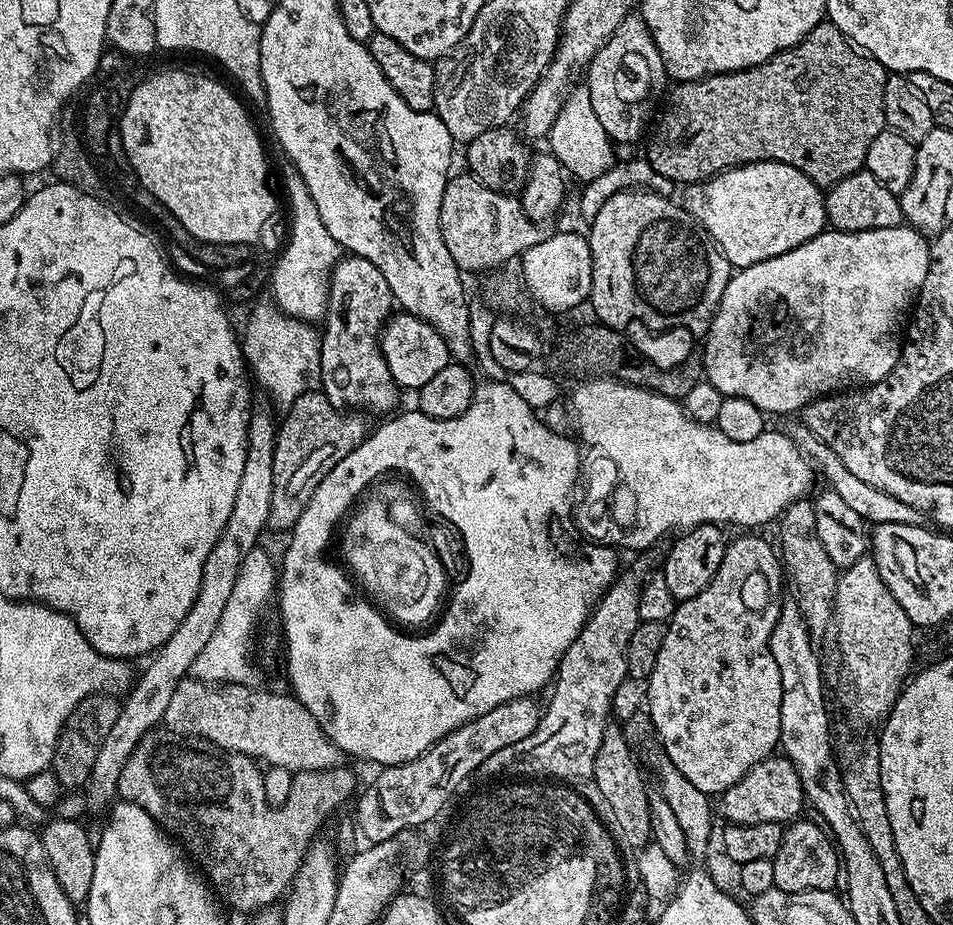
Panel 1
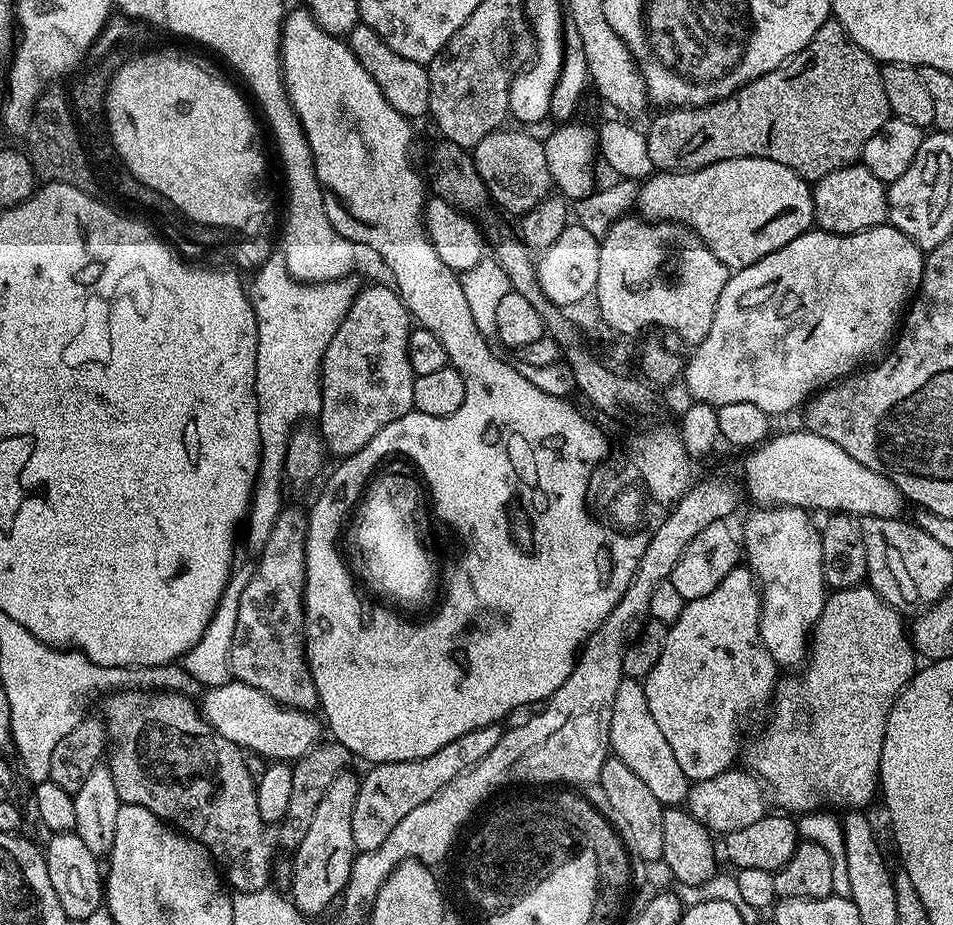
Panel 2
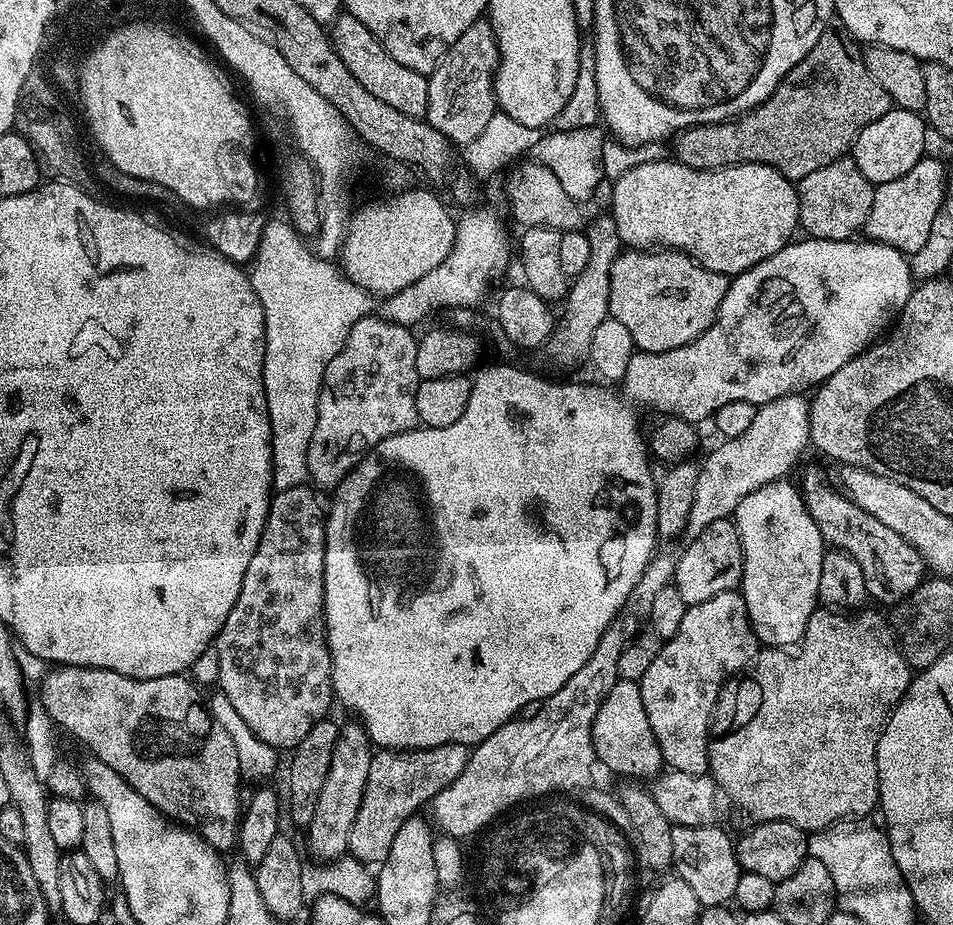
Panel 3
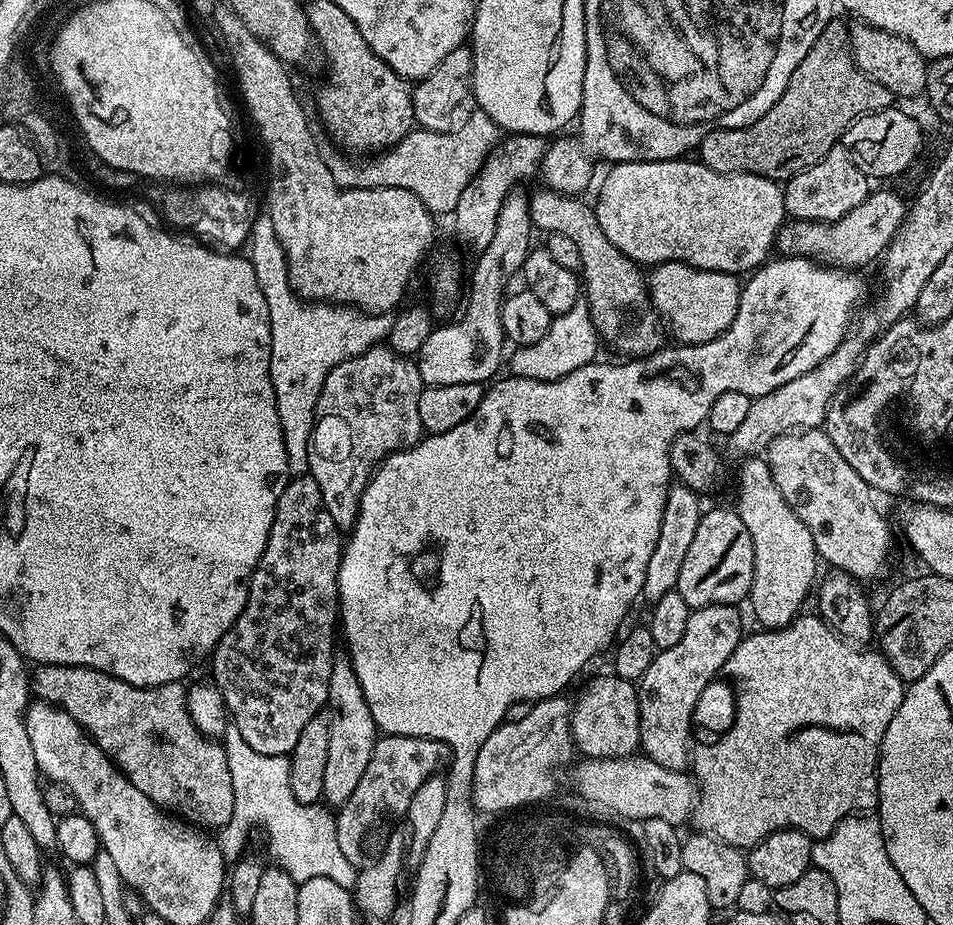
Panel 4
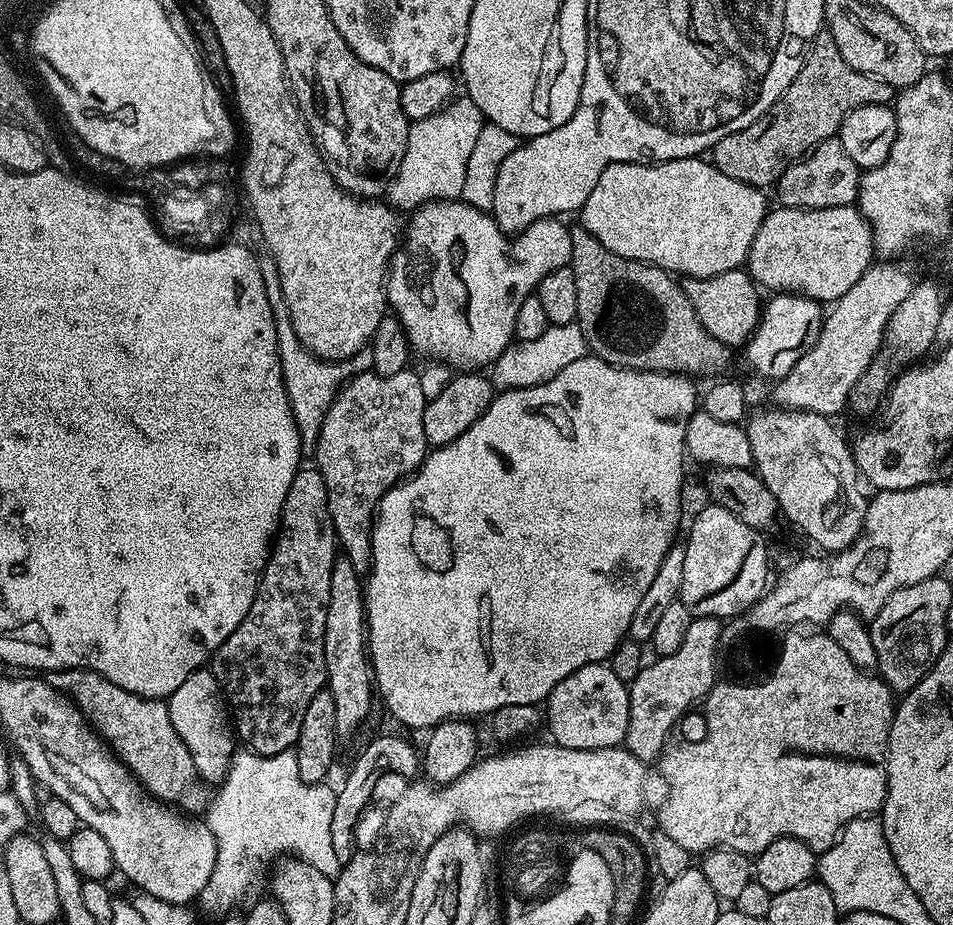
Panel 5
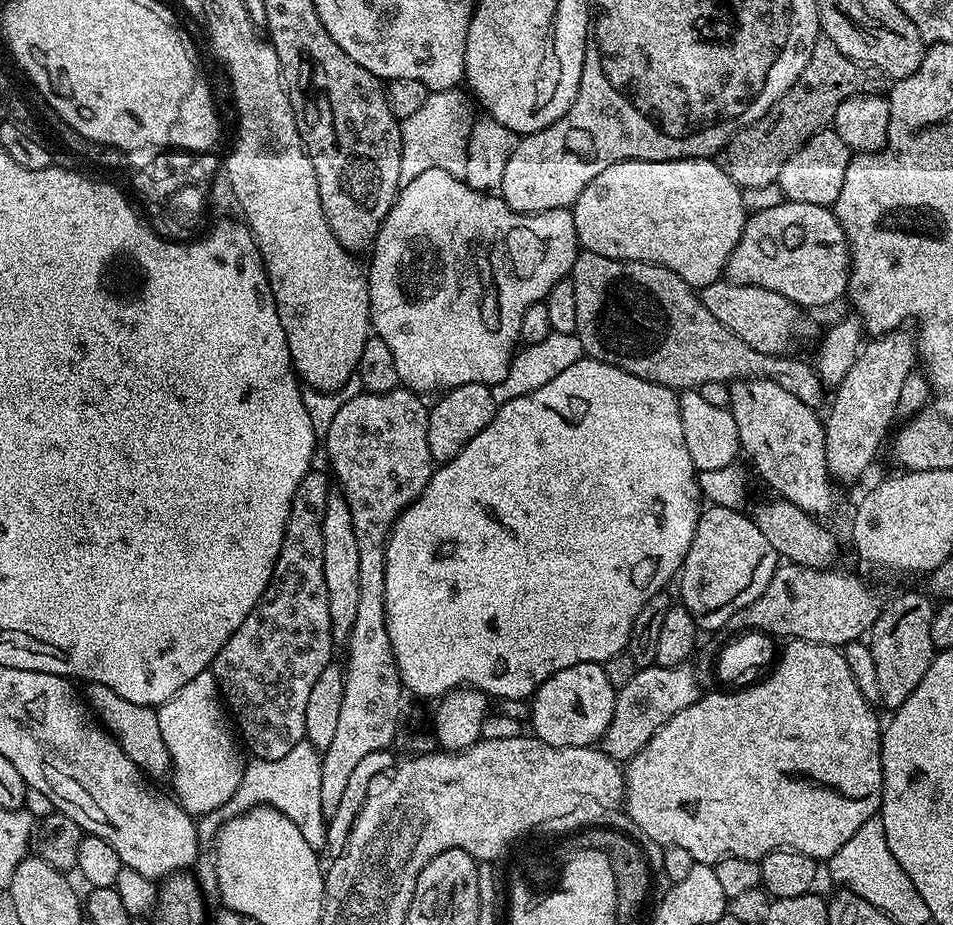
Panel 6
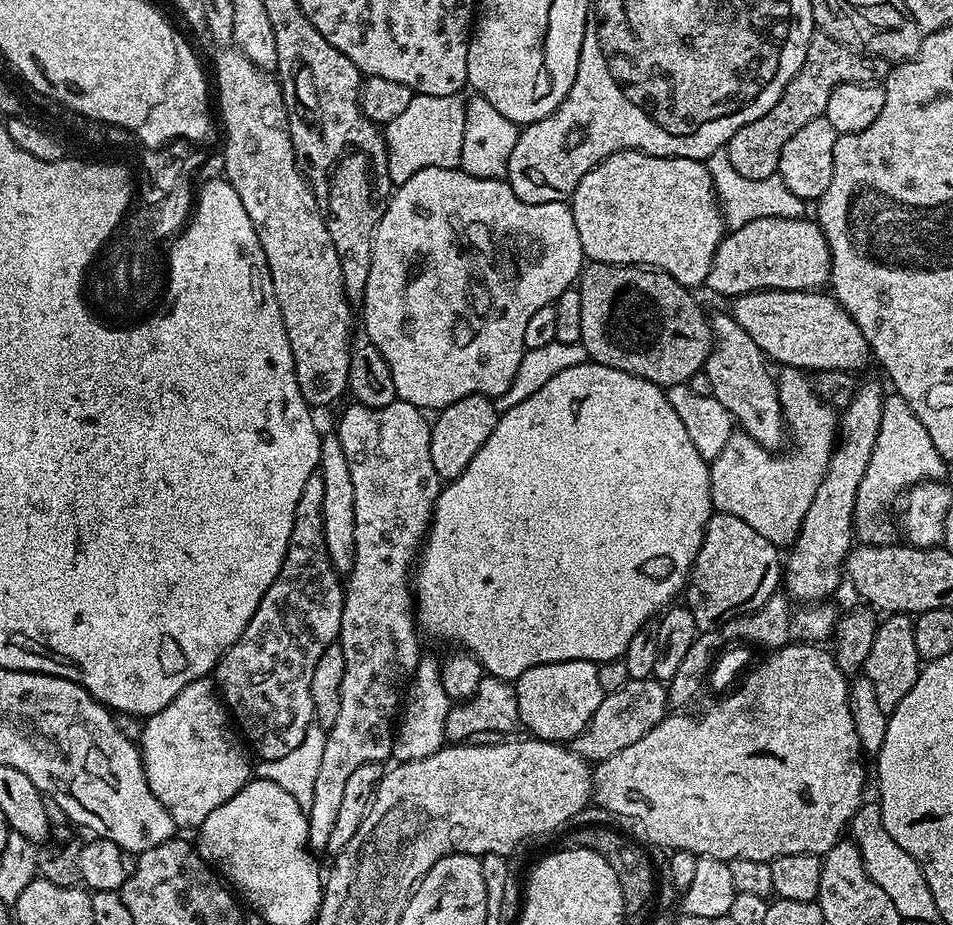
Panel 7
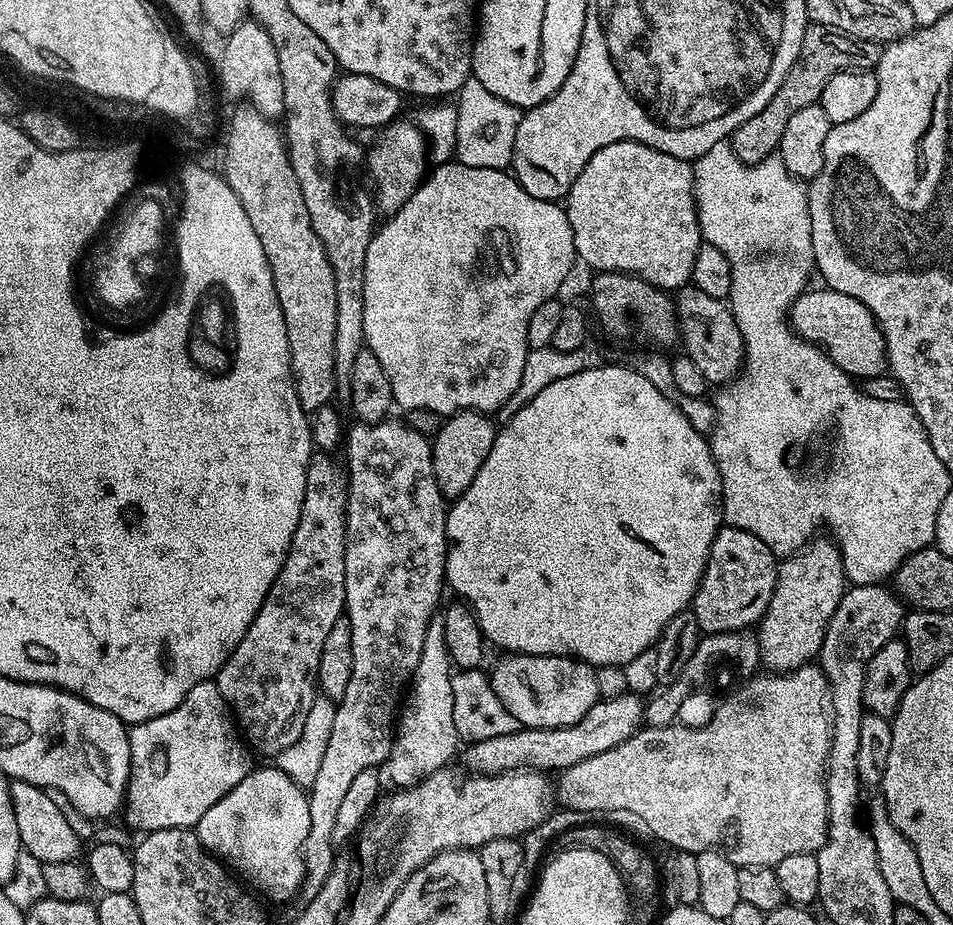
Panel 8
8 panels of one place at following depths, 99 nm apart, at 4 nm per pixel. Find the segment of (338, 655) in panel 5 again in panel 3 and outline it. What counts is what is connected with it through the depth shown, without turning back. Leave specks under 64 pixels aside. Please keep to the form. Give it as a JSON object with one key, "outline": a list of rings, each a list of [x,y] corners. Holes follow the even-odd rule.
{"outline":[[[359,723],[344,724],[340,729],[340,737],[334,746],[334,754],[330,758],[330,774],[326,774],[326,782],[322,785],[322,794],[318,794],[318,806],[314,806],[314,818],[306,827],[308,848],[320,862],[335,862],[348,851],[350,842],[350,826],[354,818],[358,818],[358,806],[362,806],[362,794],[366,790],[366,778],[370,778],[370,762],[374,755],[374,745],[368,739],[367,732]]]}

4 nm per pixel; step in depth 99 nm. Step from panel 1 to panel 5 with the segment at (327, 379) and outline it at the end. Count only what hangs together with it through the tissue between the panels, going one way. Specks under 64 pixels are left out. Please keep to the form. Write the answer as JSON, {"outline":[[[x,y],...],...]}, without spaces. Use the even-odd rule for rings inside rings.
{"outline":[[[360,370],[341,387],[324,415],[316,443],[314,464],[326,482],[326,498],[339,551],[359,574],[367,573],[372,560],[372,521],[380,507],[380,499],[401,480],[417,472],[430,451],[426,430],[422,430],[425,403],[424,384],[418,373],[405,370],[380,376],[373,370]]]}

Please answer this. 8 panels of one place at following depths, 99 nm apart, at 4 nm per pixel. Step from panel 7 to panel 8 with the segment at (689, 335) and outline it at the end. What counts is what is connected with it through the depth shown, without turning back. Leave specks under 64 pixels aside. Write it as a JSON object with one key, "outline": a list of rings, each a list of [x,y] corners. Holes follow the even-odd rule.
{"outline":[[[602,272],[593,275],[592,280],[592,308],[596,311],[596,320],[600,328],[608,336],[628,344],[633,340],[636,344],[648,344],[652,350],[669,350],[677,347],[678,325],[676,323],[676,305],[673,297],[663,288],[655,288],[640,276],[631,276],[628,272]]]}

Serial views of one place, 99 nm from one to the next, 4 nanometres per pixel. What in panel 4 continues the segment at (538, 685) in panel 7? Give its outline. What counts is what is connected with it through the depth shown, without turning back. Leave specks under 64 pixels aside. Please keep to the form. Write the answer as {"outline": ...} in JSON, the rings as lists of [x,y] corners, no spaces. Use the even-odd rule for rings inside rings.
{"outline":[[[607,674],[608,676],[600,676],[597,680],[592,680],[580,692],[580,697],[574,700],[572,704],[572,742],[577,749],[584,751],[585,757],[601,760],[602,758],[622,758],[623,756],[633,755],[640,748],[640,715],[638,714],[638,694],[636,693],[637,685],[630,680],[623,680],[621,676],[615,674]]]}

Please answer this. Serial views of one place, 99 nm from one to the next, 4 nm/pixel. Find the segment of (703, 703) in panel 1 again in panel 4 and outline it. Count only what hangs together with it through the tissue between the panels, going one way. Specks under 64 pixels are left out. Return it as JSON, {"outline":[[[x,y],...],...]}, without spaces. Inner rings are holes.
{"outline":[[[711,604],[705,608],[693,610],[690,622],[686,622],[686,630],[672,648],[657,651],[654,662],[650,662],[650,670],[642,674],[638,682],[638,714],[640,715],[640,748],[643,755],[650,757],[658,766],[666,766],[675,772],[685,771],[690,764],[690,741],[693,739],[694,725],[692,715],[694,706],[698,706],[698,698],[702,698],[702,690],[715,680],[720,667],[734,654],[738,642],[745,635],[746,629],[740,621],[741,609],[735,604]]]}

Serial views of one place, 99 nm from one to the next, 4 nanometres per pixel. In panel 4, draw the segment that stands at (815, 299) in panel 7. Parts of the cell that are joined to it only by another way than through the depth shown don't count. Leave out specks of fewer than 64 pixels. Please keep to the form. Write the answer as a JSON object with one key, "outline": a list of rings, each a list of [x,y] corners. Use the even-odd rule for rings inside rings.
{"outline":[[[677,260],[655,265],[647,273],[648,293],[656,314],[680,344],[705,344],[718,338],[738,314],[741,281],[731,272],[702,270]]]}

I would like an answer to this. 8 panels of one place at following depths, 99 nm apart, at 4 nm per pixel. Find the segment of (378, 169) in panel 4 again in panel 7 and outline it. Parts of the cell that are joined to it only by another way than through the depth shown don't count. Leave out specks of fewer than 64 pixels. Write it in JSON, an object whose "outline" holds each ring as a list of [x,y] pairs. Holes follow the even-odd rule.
{"outline":[[[414,94],[403,114],[383,125],[386,154],[393,185],[399,186],[418,170],[430,166],[458,168],[462,158],[462,138],[466,135],[466,100],[460,94]]]}

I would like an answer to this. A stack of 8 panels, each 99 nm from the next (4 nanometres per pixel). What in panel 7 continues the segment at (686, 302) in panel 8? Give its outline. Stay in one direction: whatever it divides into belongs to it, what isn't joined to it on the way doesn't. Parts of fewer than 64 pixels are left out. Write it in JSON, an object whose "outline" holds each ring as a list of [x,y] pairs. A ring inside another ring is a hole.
{"outline":[[[731,314],[712,316],[712,349],[706,358],[703,371],[710,378],[712,396],[730,410],[733,421],[739,431],[745,432],[754,442],[769,450],[776,450],[780,443],[786,440],[786,425],[784,412],[780,409],[780,399],[776,389],[776,380],[768,373],[770,367],[763,350],[738,326]]]}

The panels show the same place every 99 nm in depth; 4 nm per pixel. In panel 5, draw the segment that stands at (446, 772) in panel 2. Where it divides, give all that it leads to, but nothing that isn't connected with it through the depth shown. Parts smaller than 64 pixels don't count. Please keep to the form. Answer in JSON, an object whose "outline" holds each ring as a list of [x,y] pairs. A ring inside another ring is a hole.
{"outline":[[[376,736],[360,752],[360,757],[352,764],[352,769],[348,772],[348,777],[344,780],[344,785],[339,786],[336,793],[336,803],[334,805],[334,818],[331,819],[331,845],[338,854],[342,862],[347,862],[354,854],[352,843],[356,840],[356,823],[360,820],[360,815],[364,812],[364,807],[372,800],[372,795],[376,792],[376,783],[389,772],[392,776],[404,776],[407,772],[412,772],[421,767],[422,756],[408,740],[403,740],[400,736]]]}

